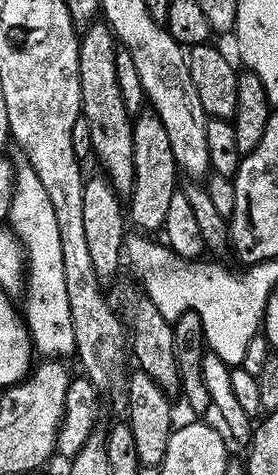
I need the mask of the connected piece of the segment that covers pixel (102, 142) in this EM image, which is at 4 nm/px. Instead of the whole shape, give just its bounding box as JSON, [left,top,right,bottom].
[79,23,135,194]

